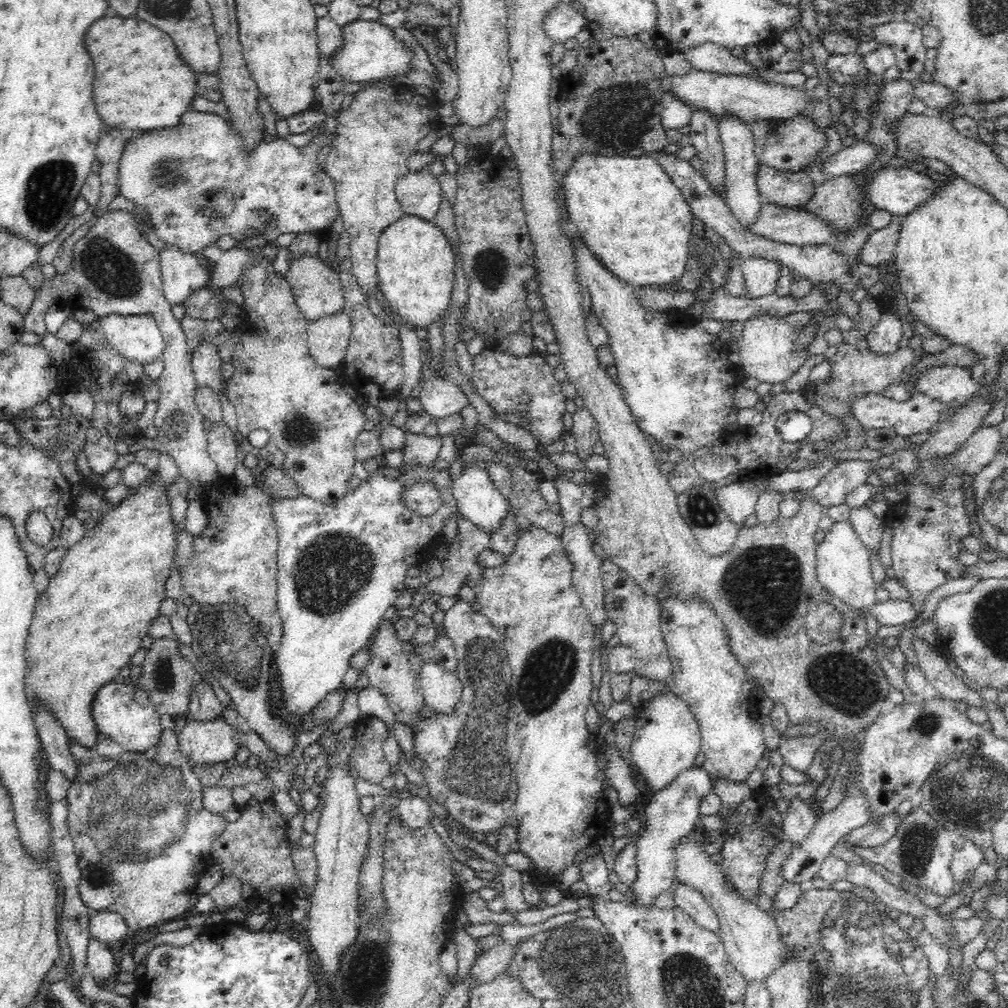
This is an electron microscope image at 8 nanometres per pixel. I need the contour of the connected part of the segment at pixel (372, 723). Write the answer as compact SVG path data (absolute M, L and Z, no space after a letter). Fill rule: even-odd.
M366 717L354 726L354 732L357 744L348 764L358 773L359 778L380 784L392 770L391 762L386 760L386 754L382 751L388 738L388 725L379 718Z

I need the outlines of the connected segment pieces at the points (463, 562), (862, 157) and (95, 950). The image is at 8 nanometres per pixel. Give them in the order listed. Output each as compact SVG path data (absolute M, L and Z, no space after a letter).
M458 517L458 535L449 544L448 554L443 563L444 573L440 578L434 578L426 581L425 594L430 597L431 594L436 593L442 596L458 596L463 582L473 589L481 585L482 574L484 574L484 567L478 564L478 554L487 550L490 543L490 537L482 533L478 526L474 526L472 522L466 518Z
M855 141L851 146L844 147L840 152L820 164L822 172L829 179L840 175L852 175L866 168L881 156L881 150L874 144Z
M91 938L87 948L86 971L94 978L94 981L100 987L104 987L105 982L115 975L118 966L118 961L114 959L112 950L108 950L106 943Z

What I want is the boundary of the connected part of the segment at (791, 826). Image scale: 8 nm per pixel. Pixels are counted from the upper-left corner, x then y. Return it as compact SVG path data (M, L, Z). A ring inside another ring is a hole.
M794 799L784 813L782 826L784 838L795 846L800 846L802 840L817 823L818 817L810 809L809 801Z

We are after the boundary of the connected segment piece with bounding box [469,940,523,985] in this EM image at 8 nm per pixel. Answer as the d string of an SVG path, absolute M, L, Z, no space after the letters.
M499 940L497 945L486 950L483 955L477 958L469 973L472 979L476 979L476 985L493 982L501 974L501 971L506 970L520 941L523 942L523 940L516 940L514 944L510 944L505 940L504 942Z

